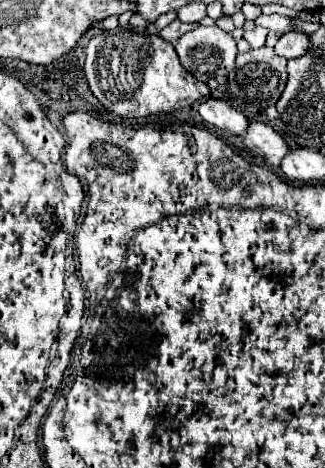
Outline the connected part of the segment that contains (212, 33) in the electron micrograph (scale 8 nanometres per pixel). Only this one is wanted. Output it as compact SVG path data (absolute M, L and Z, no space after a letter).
M198 26L186 32L174 48L180 64L202 82L228 76L238 54L232 34L220 30L218 26Z

